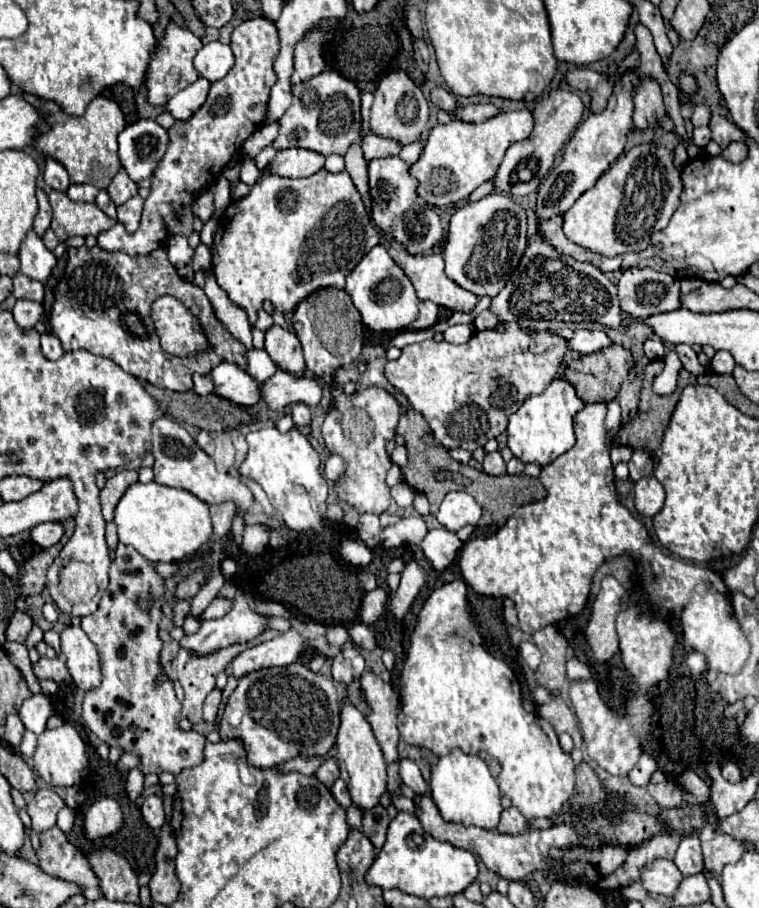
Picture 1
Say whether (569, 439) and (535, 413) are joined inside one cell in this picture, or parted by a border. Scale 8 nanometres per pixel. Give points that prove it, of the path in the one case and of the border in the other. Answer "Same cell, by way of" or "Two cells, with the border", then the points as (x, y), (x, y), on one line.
Same cell, by way of (555, 443)

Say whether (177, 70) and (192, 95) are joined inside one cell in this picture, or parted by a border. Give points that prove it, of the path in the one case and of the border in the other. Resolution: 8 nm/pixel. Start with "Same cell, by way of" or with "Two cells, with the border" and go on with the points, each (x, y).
Two cells, with the border (166, 105), (175, 94), (187, 88), (189, 84), (192, 84), (200, 77)

